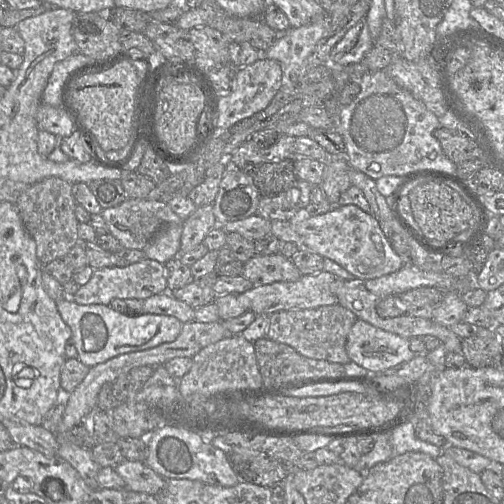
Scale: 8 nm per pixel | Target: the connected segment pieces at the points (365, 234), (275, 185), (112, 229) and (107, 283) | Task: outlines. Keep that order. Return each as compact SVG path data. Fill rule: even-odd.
M334 205L327 213L300 215L294 222L295 231L301 238L301 248L329 258L360 279L374 279L398 271L403 266L401 257L395 252L380 228L378 219L356 205Z
M296 157L285 158L283 160L263 161L251 169L243 171L247 172L251 177L261 197L272 197L285 192L296 181L294 168L295 158Z
M128 198L101 212L109 233L124 248L144 250L152 237L167 224L182 224L166 201Z
M145 258L126 267L95 269L90 280L78 288L72 299L80 305L109 305L113 299L145 300L166 291L168 290L164 264Z

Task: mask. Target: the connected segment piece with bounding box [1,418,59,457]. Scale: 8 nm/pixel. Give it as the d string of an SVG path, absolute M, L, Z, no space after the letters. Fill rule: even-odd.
M1 419L15 446L37 450L48 457L57 456L59 442L45 424L33 425L19 419Z

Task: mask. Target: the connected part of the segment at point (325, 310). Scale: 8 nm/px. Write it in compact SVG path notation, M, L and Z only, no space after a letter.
M338 303L315 309L279 311L269 315L266 337L292 347L303 356L345 365L351 361L346 351L348 334L357 319L352 311Z

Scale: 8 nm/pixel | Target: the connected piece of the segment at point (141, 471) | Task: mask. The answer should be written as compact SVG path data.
M125 459L114 468L124 479L126 488L135 492L155 495L165 487L167 482L166 478L143 462Z

